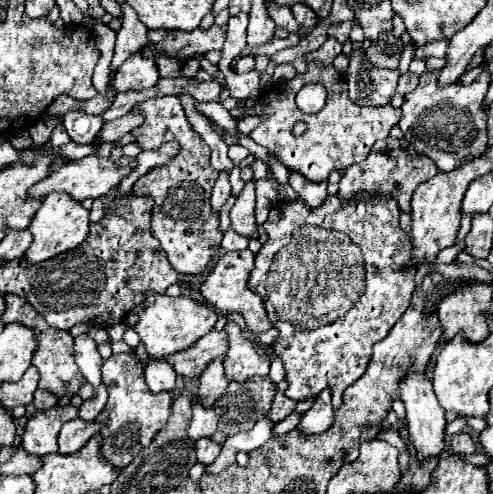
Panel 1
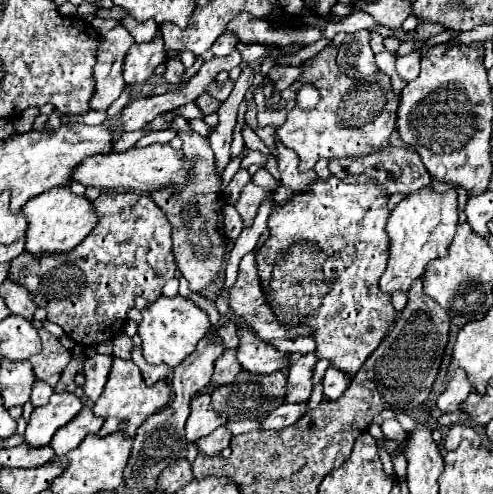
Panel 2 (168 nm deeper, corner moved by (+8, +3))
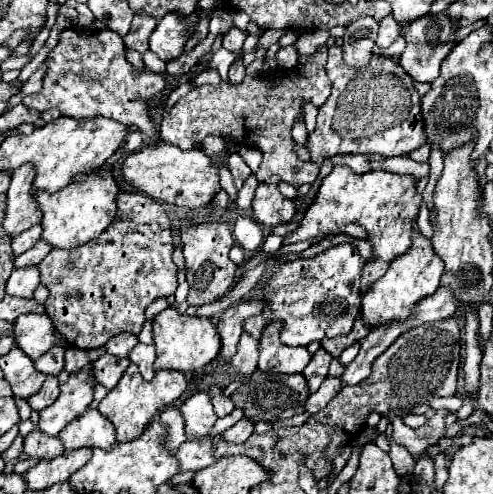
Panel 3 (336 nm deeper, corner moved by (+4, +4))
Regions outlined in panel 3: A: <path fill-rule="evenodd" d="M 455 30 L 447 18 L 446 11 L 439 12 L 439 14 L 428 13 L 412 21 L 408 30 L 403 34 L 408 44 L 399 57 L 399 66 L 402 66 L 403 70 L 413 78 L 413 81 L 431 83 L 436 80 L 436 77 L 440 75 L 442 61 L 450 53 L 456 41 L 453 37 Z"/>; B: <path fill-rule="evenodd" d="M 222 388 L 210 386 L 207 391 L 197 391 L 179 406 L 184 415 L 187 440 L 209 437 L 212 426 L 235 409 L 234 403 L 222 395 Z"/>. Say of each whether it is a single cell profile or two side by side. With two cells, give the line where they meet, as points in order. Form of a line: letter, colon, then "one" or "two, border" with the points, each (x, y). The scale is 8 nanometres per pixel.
A: one
B: two, border (207, 390), (213, 409), (218, 417)

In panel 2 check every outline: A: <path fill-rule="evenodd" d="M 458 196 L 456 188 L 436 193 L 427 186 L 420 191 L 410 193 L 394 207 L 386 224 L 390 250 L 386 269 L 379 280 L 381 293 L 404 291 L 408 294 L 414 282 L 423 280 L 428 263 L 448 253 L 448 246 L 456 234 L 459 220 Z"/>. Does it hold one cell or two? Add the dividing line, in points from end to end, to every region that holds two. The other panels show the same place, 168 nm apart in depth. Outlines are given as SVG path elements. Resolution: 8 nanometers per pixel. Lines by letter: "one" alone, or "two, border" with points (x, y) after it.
A: one

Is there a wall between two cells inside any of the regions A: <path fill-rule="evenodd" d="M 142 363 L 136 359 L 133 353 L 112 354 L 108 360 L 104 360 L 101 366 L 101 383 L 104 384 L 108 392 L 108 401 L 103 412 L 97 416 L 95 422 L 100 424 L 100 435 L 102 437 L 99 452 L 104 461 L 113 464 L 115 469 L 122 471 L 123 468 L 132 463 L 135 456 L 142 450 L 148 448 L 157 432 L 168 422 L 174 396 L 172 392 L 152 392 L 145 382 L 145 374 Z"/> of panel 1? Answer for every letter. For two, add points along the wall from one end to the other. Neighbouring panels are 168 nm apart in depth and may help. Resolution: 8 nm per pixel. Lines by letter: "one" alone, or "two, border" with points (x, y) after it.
A: one

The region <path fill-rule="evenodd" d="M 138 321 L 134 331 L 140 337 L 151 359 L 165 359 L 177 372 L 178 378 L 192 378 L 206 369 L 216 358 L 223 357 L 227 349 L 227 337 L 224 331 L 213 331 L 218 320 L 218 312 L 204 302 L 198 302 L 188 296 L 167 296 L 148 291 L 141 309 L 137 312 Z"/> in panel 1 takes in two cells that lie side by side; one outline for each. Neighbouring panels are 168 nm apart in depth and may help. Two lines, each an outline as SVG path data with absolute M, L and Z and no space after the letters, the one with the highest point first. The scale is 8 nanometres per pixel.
M152 291L146 293L137 314L138 321L134 331L151 359L165 359L168 355L187 350L192 344L197 343L199 338L213 331L218 320L218 312L208 303L198 302L188 296L173 297Z
M210 331L202 336L197 343L192 344L185 351L165 357L172 368L177 372L178 378L192 378L196 381L197 376L206 369L206 366L216 358L223 357L227 349L227 337L224 331Z

